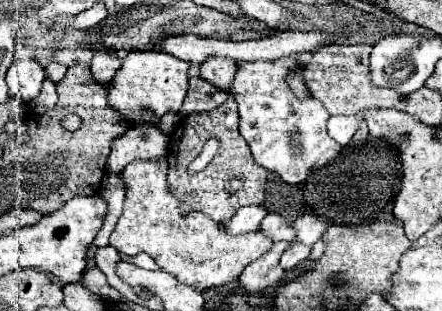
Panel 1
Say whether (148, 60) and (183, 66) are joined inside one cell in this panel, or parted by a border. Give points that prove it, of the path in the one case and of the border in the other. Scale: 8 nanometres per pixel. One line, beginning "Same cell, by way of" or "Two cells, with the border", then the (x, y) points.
Same cell, by way of (166, 59)

